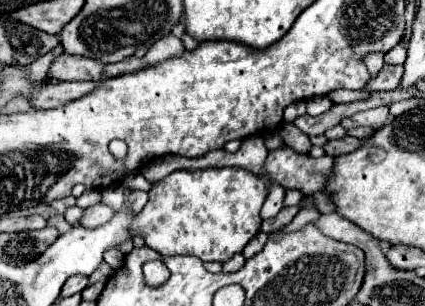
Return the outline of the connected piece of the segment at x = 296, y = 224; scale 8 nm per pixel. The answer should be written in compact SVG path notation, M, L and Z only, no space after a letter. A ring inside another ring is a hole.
M305 201L305 209L301 209L289 225L281 227L281 231L297 231L299 227L305 227L305 225L311 223L313 219L317 219L317 215L319 215L319 211L313 209L313 203L311 203L311 201Z

